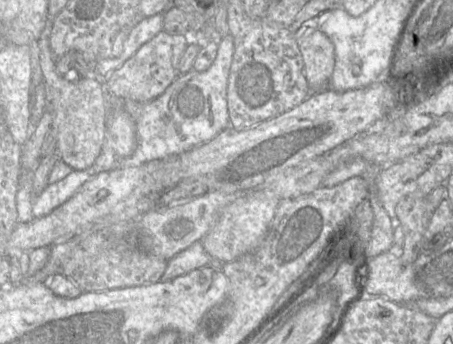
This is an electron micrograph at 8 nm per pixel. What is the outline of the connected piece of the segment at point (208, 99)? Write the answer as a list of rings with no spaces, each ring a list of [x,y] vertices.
[[[228,33],[218,44],[217,55],[205,71],[194,69],[180,74],[156,99],[140,103],[124,99],[122,106],[135,121],[137,146],[134,153],[118,159],[114,154],[101,154],[92,166],[85,170],[73,170],[62,180],[48,184],[33,202],[33,218],[42,218],[68,201],[87,181],[98,174],[117,168],[137,167],[153,160],[165,159],[210,141],[230,127],[227,106],[227,88],[234,53],[233,36]]]

